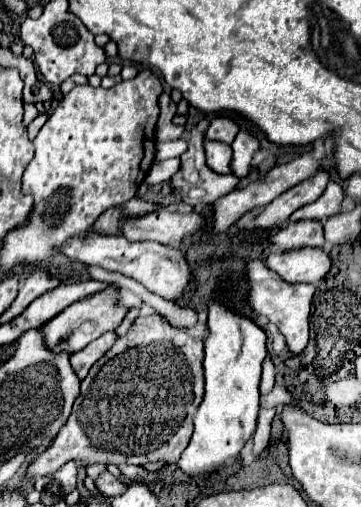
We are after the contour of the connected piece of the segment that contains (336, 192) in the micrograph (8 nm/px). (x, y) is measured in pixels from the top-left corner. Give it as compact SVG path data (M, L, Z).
M329 181L325 193L317 201L299 207L291 215L291 221L297 221L297 219L319 219L319 221L325 221L327 217L337 215L341 211L343 199L345 199L345 189L341 187L341 183Z

